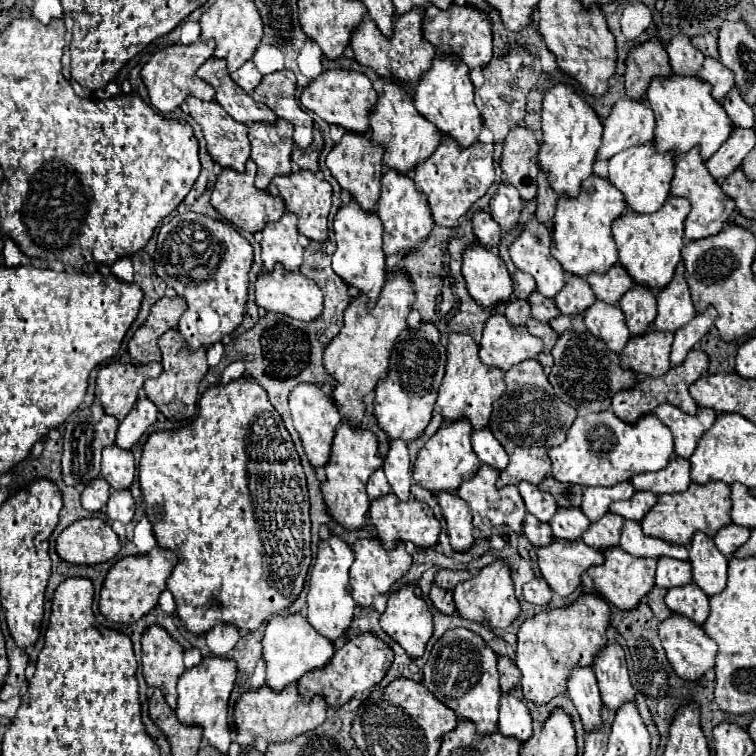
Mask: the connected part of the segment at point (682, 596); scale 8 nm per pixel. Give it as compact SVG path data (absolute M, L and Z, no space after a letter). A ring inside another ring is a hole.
M688 583L686 587L672 587L666 593L666 605L680 615L690 617L696 623L704 623L710 615L710 605L708 605L708 595L696 585Z

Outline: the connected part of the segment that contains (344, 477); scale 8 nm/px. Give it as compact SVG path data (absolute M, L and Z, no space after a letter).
M342 421L336 429L332 455L326 465L326 481L322 483L324 501L328 513L348 529L360 529L368 523L370 499L366 495L366 483L370 475L382 467L382 455L378 451L378 437L362 427L352 427L350 421Z

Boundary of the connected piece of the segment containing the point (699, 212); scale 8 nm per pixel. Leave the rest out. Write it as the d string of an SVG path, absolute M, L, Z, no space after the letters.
M692 147L690 153L686 151L676 159L676 173L672 179L670 193L688 197L692 203L692 211L684 221L684 235L690 241L704 239L704 237L718 233L726 225L730 213L734 211L734 203L730 203L730 199L726 199L726 195L722 195L722 187L718 185L718 181L712 179L710 171L706 171L706 165L704 165L704 159L702 159L698 147Z

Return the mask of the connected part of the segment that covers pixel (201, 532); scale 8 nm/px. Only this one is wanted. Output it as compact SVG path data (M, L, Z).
M240 377L236 381L230 381L228 385L210 385L196 411L196 419L180 429L172 431L154 431L150 433L148 441L142 449L140 459L140 489L146 501L146 517L152 521L152 529L156 535L156 541L164 549L172 549L178 555L178 565L174 567L172 575L168 577L168 589L172 591L176 599L176 615L184 621L186 629L202 635L208 629L212 629L218 623L234 623L240 631L254 631L264 621L268 621L272 615L286 609L302 591L312 553L310 553L310 515L308 515L308 489L306 489L306 477L302 471L302 463L298 457L298 451L292 443L292 437L288 429L284 427L282 417L278 411L274 411L266 391L258 387L248 377Z

